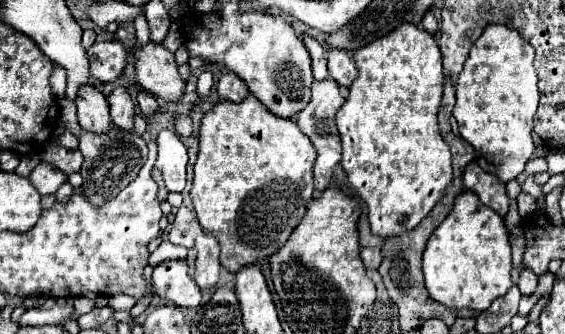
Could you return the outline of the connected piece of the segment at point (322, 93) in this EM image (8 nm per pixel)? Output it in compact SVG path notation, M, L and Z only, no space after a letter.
M332 78L316 80L312 84L310 104L296 116L296 124L312 140L312 144L318 152L318 158L314 162L314 186L316 186L316 190L324 190L330 184L334 166L340 162L342 144L340 144L340 136L338 136L338 126L336 126L336 112L342 104L344 104L344 92L336 80L332 80Z

